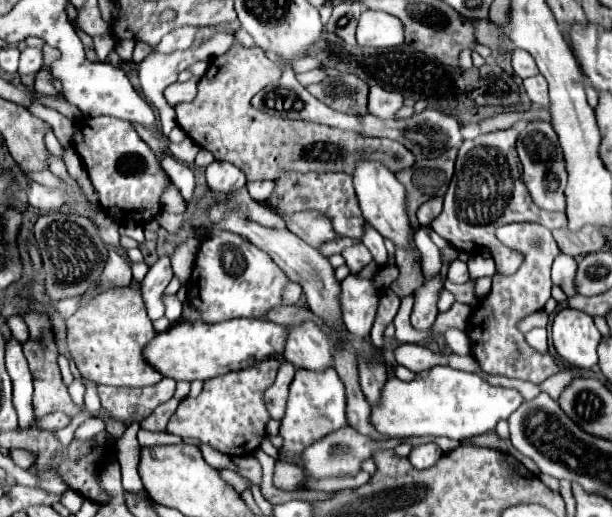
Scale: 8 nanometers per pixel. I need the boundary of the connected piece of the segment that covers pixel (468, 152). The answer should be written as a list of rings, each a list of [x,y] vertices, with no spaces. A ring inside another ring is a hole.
[[[515,128],[489,132],[477,136],[475,140],[463,142],[459,148],[453,180],[445,194],[443,212],[431,222],[431,228],[457,250],[467,254],[489,252],[495,260],[497,270],[503,274],[513,274],[521,266],[523,254],[505,248],[497,240],[495,230],[499,226],[509,222],[537,222],[549,230],[567,226],[567,216],[563,212],[545,212],[529,200],[529,192],[519,170],[515,142]]]

